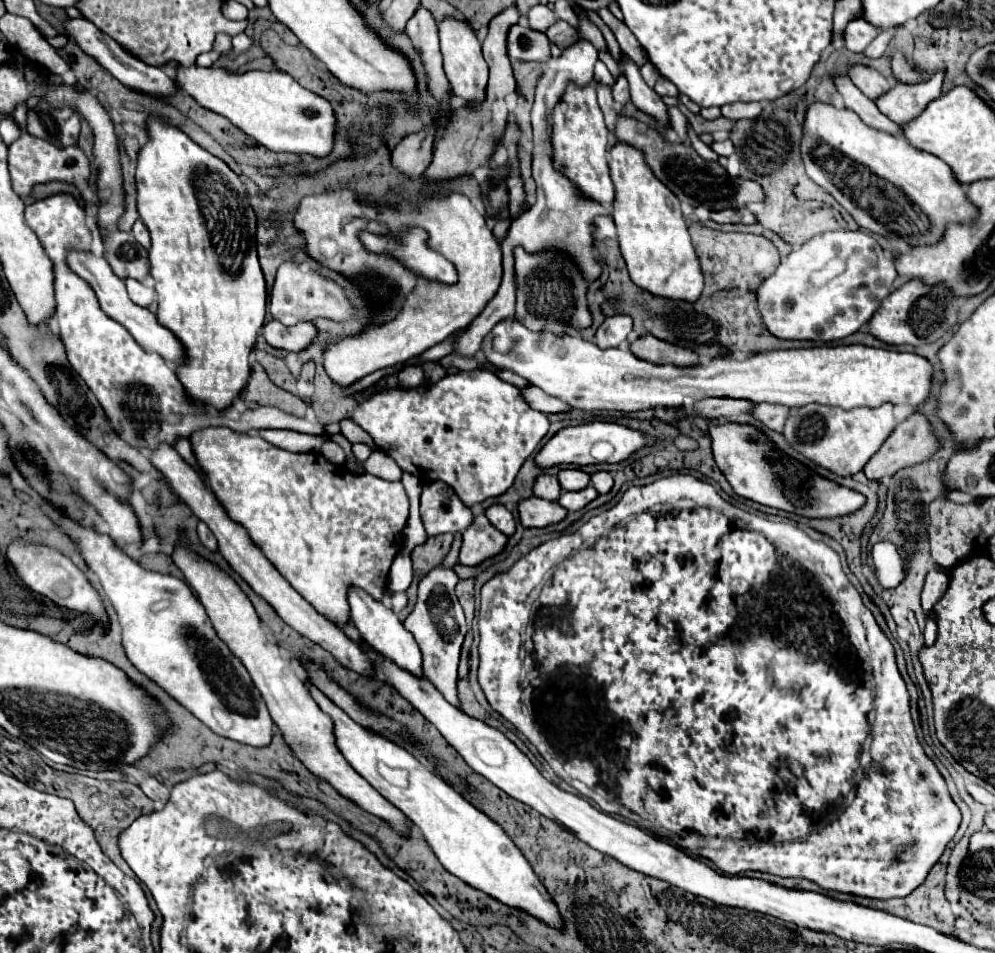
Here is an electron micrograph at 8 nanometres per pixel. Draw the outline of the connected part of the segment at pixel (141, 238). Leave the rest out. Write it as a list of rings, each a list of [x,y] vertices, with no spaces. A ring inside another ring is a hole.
[[[137,220],[137,222],[133,224],[131,232],[133,232],[133,236],[135,236],[135,240],[137,240],[139,244],[143,244],[145,248],[149,248],[149,232],[147,232],[147,228],[145,228],[145,224],[143,224],[141,220]]]

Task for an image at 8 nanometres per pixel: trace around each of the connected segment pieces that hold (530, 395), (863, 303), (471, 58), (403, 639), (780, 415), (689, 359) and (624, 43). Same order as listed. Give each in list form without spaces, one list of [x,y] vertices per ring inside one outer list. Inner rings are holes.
[[[525,386],[519,392],[527,400],[527,404],[531,404],[531,408],[535,408],[539,412],[549,414],[549,412],[565,412],[565,410],[569,410],[569,406],[565,402],[561,402],[561,400],[545,394],[543,390],[539,390],[535,386]]]
[[[825,232],[803,246],[797,246],[757,290],[759,312],[769,332],[789,340],[839,340],[857,332],[871,320],[879,304],[899,286],[901,278],[895,268],[891,252],[883,250],[879,242],[865,232]]]
[[[445,16],[439,20],[439,40],[441,40],[441,54],[443,54],[443,68],[453,92],[463,98],[467,104],[473,100],[483,100],[485,86],[487,86],[487,62],[481,54],[481,42],[475,36],[469,20],[459,20],[455,16]]]
[[[349,588],[347,590],[347,600],[349,600],[349,608],[351,608],[349,610],[351,612],[351,622],[361,632],[363,640],[367,644],[371,644],[371,648],[375,648],[379,654],[391,658],[399,668],[403,668],[403,670],[407,670],[415,676],[423,676],[423,672],[421,672],[421,652],[417,648],[417,642],[405,630],[405,626],[399,622],[395,612],[391,608],[387,608],[383,602],[377,602],[371,594],[363,592],[361,588]]]
[[[757,404],[751,414],[771,430],[783,432],[783,424],[791,412],[793,408],[779,408],[779,404]]]
[[[645,334],[639,340],[635,340],[633,344],[629,344],[629,350],[635,356],[639,356],[641,360],[647,360],[653,364],[675,364],[675,366],[699,364],[695,352],[667,344],[663,340],[655,340],[655,336],[651,336],[651,334]]]
[[[601,8],[601,10],[599,10],[599,16],[601,16],[603,22],[613,30],[613,34],[615,34],[615,38],[617,38],[621,50],[623,50],[637,66],[643,66],[643,64],[647,62],[647,54],[643,52],[641,44],[635,40],[633,32],[625,26],[625,22],[617,20],[607,8]]]

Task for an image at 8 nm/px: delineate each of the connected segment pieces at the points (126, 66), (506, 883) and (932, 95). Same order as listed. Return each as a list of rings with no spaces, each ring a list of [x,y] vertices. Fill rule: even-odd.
[[[77,18],[77,20],[69,20],[67,22],[67,32],[69,36],[75,38],[75,42],[79,44],[79,48],[93,56],[95,60],[99,60],[99,64],[103,64],[103,68],[107,72],[111,72],[119,82],[123,82],[125,86],[129,88],[135,88],[135,90],[141,90],[141,92],[149,92],[149,94],[161,94],[161,96],[173,96],[179,92],[177,88],[177,82],[167,76],[161,68],[155,68],[155,66],[149,66],[145,62],[141,62],[139,58],[135,58],[133,54],[129,54],[127,50],[123,50],[111,36],[107,36],[105,32],[101,32],[95,24],[91,24],[89,20],[85,18]]]
[[[307,682],[305,688],[309,696],[317,702],[319,710],[333,720],[333,736],[337,748],[351,764],[351,768],[359,772],[359,776],[363,776],[383,798],[395,804],[411,820],[413,826],[419,828],[439,862],[451,874],[455,874],[469,886],[487,892],[507,906],[521,908],[527,914],[545,920],[553,928],[563,926],[553,898],[547,894],[545,886],[539,882],[533,868],[523,858],[521,850],[511,842],[511,838],[497,822],[493,822],[487,814],[467,802],[427,764],[421,764],[411,752],[351,720],[347,712],[335,708],[335,704],[331,704],[331,700],[327,700],[327,696],[319,692],[319,688],[311,688],[311,684]],[[383,768],[389,768],[387,772],[391,772],[391,776],[383,776]]]
[[[943,72],[933,74],[927,82],[921,82],[917,86],[897,84],[875,104],[885,116],[903,126],[915,120],[915,116],[919,116],[919,112],[923,112],[923,108],[927,108],[927,104],[941,94],[941,82],[943,82]]]

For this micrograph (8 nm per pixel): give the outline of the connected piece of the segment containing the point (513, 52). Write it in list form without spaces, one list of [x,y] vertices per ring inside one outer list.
[[[525,24],[511,26],[507,36],[507,50],[511,58],[525,62],[545,62],[551,58],[551,42],[547,40],[547,34],[535,32]]]

